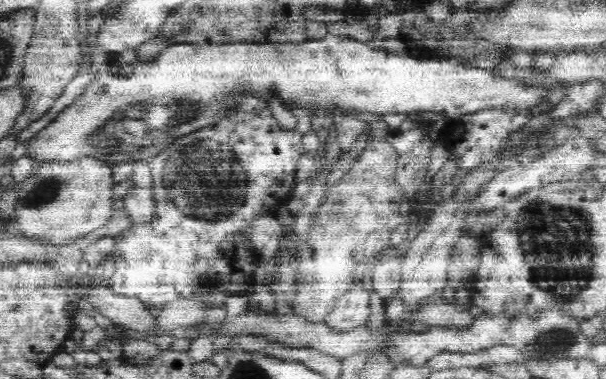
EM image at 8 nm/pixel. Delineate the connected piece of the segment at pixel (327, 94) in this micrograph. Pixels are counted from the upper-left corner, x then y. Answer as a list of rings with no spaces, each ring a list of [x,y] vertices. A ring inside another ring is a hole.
[[[329,32],[321,39],[306,39],[297,42],[229,42],[229,44],[177,44],[172,47],[166,47],[149,62],[134,64],[134,70],[130,76],[123,76],[120,74],[113,74],[111,72],[102,72],[98,74],[93,82],[87,86],[83,94],[69,104],[67,108],[63,108],[55,118],[40,130],[36,135],[29,139],[27,150],[24,156],[29,160],[33,160],[34,167],[46,163],[70,163],[77,162],[77,160],[93,159],[106,163],[107,156],[130,156],[134,159],[143,158],[151,159],[157,156],[160,151],[163,151],[167,145],[171,144],[171,136],[185,136],[203,128],[213,128],[223,120],[229,120],[231,116],[240,112],[244,106],[245,100],[257,99],[261,103],[271,106],[271,102],[279,100],[281,106],[295,114],[293,110],[303,110],[307,114],[307,118],[311,116],[325,116],[325,114],[339,113],[343,116],[351,116],[351,114],[392,114],[402,115],[409,113],[418,113],[421,111],[433,111],[435,113],[443,114],[446,117],[459,118],[468,112],[477,112],[483,108],[501,108],[505,105],[515,105],[516,108],[523,108],[523,106],[535,106],[541,102],[541,92],[539,88],[523,88],[525,84],[511,80],[511,78],[503,78],[495,74],[487,74],[484,70],[475,67],[465,66],[459,64],[456,60],[424,58],[420,55],[413,56],[412,54],[392,54],[383,49],[372,49],[366,43],[357,41],[356,39],[347,38],[345,36],[337,36]]]

